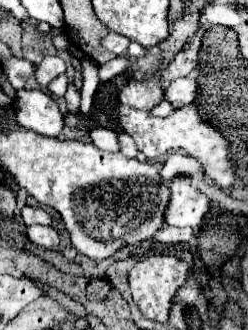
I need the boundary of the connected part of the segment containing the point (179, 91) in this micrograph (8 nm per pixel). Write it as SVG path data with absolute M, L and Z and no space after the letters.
M182 77L170 81L170 85L164 89L164 99L172 107L182 107L192 103L196 97L196 81L192 77Z

